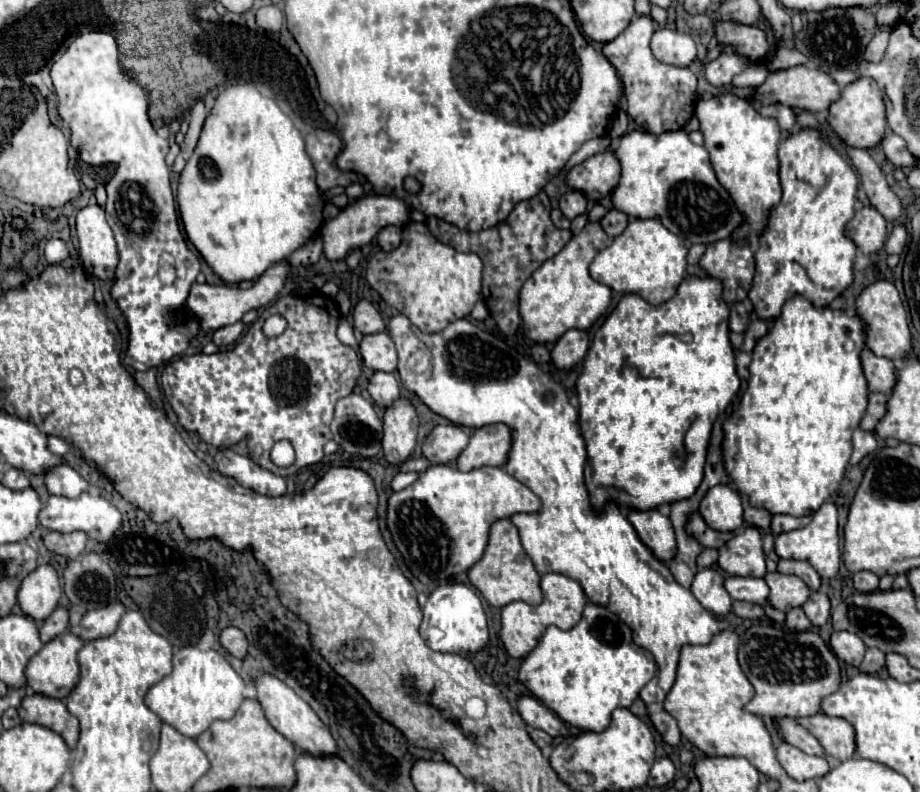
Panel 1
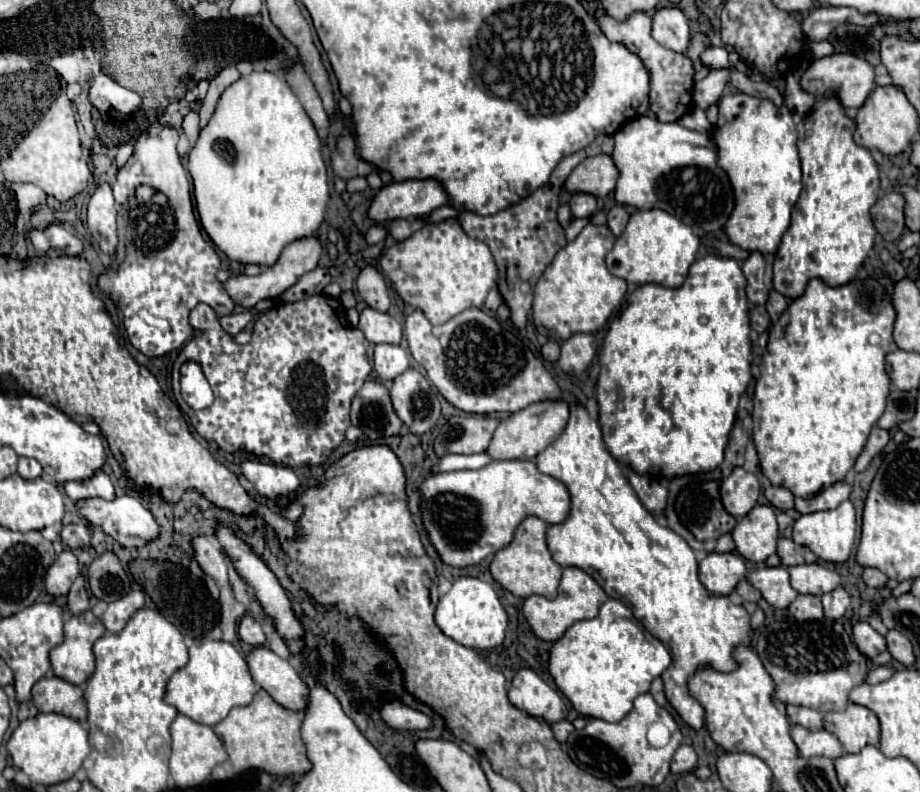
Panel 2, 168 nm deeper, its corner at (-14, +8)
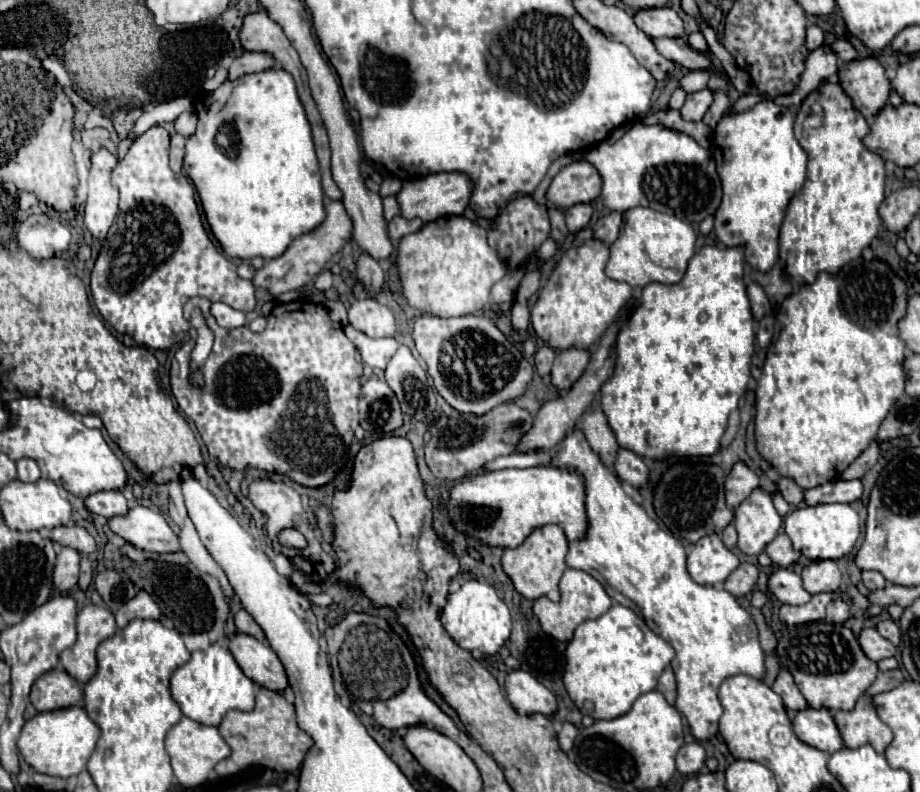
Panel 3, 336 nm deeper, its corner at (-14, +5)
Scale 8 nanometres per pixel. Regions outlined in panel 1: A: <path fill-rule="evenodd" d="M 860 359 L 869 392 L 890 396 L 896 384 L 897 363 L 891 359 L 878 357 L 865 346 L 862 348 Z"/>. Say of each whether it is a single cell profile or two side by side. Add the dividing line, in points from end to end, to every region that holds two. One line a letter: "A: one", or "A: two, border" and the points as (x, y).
A: one

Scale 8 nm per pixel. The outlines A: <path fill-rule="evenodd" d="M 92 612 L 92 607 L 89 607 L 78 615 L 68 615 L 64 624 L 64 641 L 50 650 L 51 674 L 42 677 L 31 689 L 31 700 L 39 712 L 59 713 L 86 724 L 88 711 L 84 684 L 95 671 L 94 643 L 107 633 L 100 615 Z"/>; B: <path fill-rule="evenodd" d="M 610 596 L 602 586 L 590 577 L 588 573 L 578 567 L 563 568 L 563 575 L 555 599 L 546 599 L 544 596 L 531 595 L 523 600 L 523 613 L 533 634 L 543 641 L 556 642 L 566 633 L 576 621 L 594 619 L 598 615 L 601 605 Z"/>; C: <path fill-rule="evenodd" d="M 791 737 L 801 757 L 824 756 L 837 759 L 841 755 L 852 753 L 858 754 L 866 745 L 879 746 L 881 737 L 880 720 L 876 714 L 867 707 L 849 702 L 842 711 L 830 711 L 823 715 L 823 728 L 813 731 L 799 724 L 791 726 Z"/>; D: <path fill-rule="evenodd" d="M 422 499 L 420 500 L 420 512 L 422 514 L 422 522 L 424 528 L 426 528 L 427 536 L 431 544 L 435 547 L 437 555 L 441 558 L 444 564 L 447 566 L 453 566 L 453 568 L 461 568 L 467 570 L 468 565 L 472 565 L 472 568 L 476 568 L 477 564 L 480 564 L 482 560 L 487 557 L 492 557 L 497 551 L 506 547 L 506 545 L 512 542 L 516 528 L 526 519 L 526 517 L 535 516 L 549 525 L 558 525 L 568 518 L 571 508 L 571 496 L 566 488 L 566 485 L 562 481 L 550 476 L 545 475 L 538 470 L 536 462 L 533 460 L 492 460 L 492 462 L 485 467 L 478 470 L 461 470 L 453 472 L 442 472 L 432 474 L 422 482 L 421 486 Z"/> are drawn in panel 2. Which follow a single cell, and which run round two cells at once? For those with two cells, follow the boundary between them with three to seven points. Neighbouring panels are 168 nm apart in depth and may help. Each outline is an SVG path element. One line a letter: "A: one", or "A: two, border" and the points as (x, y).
A: two, border (51, 674), (55, 674), (83, 687)
B: one
C: two, border (823, 728), (829, 730), (847, 752)
D: one

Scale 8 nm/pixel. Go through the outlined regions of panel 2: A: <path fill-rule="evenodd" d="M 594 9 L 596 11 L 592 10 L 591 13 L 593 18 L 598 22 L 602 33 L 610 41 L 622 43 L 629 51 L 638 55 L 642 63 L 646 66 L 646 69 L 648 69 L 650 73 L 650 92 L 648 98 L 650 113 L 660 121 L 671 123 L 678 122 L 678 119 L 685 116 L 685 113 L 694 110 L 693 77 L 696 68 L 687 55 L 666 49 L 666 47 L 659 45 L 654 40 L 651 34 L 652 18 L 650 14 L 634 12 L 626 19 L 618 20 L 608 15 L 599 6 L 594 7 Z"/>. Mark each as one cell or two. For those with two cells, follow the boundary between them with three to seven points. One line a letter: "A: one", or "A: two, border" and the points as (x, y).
A: one

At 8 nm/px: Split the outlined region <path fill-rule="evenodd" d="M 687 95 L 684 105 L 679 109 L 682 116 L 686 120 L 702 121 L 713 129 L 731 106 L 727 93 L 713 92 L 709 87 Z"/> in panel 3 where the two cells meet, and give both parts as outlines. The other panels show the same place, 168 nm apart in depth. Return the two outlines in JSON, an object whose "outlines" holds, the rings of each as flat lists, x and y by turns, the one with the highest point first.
{"outlines":[[[709,87,687,94,684,105,679,109,686,120,702,121,708,108,714,102,714,94]],[[717,91,714,94,714,102,708,108,702,122,715,129,719,120,722,119,723,114,727,112,727,109,731,106,730,99,727,93,723,91]]]}

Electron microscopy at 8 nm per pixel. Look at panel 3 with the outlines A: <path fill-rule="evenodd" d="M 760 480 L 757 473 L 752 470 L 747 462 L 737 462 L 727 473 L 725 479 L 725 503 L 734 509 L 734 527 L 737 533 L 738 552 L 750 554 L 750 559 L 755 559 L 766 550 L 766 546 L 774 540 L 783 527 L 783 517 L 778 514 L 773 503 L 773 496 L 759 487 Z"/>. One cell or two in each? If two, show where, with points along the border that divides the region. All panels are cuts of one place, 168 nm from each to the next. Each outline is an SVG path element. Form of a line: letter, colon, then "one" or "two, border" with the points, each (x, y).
A: two, border (758, 487), (746, 497), (734, 509)

